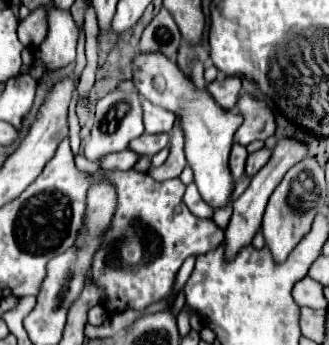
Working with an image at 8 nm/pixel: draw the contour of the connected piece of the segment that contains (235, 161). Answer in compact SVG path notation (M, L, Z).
M234 145L232 147L232 153L230 153L230 171L232 171L232 177L238 181L240 177L244 177L244 165L246 165L246 147L242 145Z

